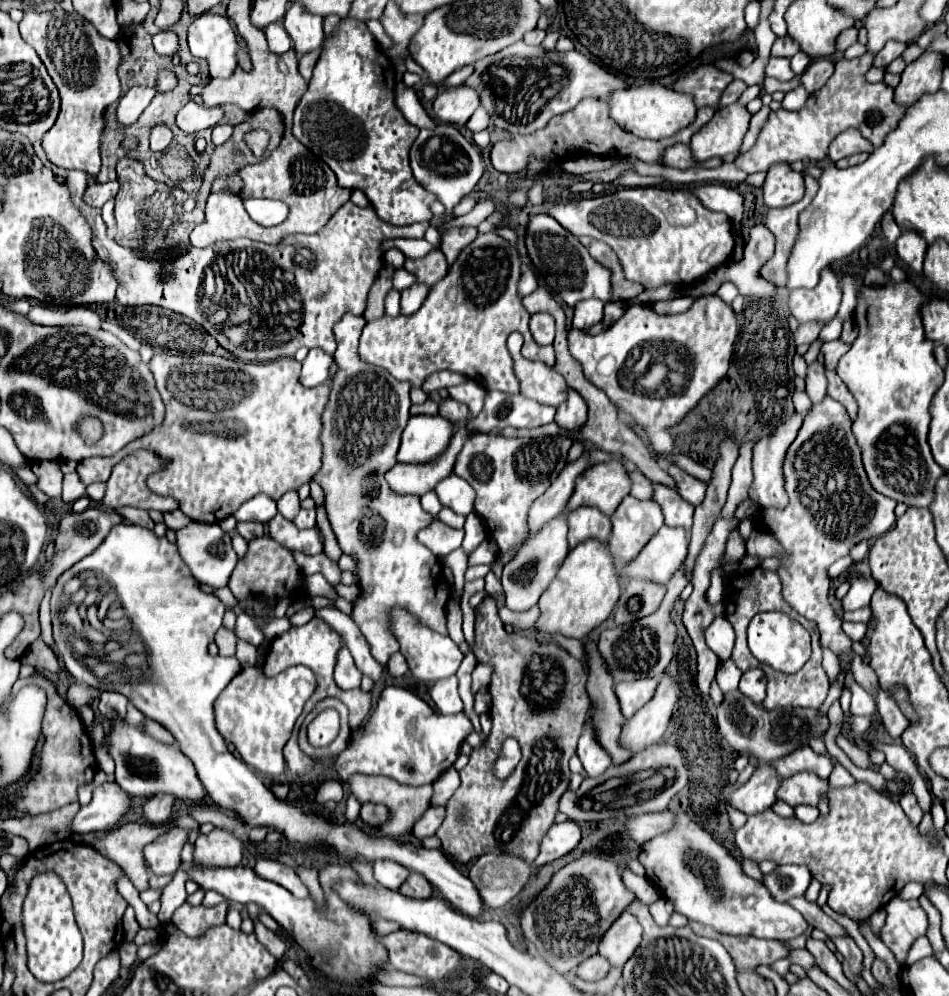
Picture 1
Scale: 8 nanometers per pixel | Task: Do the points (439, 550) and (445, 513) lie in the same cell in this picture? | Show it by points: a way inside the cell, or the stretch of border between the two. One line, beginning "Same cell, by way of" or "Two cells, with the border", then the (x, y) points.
Two cells, with the border (436, 518), (440, 522), (447, 524), (447, 526), (449, 526), (450, 528), (463, 529)

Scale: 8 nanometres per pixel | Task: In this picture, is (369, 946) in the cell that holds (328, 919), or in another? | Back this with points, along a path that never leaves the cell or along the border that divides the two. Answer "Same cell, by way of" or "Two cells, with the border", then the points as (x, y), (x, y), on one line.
Same cell, by way of (345, 943)

